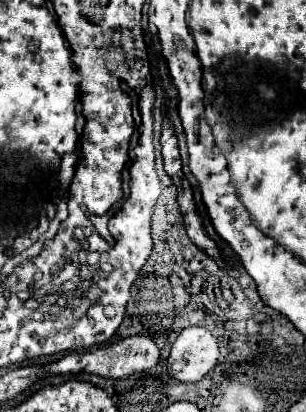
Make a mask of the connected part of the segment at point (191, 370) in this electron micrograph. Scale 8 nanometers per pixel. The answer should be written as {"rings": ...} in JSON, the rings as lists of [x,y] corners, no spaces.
{"rings":[[[186,327],[174,341],[168,371],[182,383],[198,383],[218,361],[216,337],[204,327]]]}

